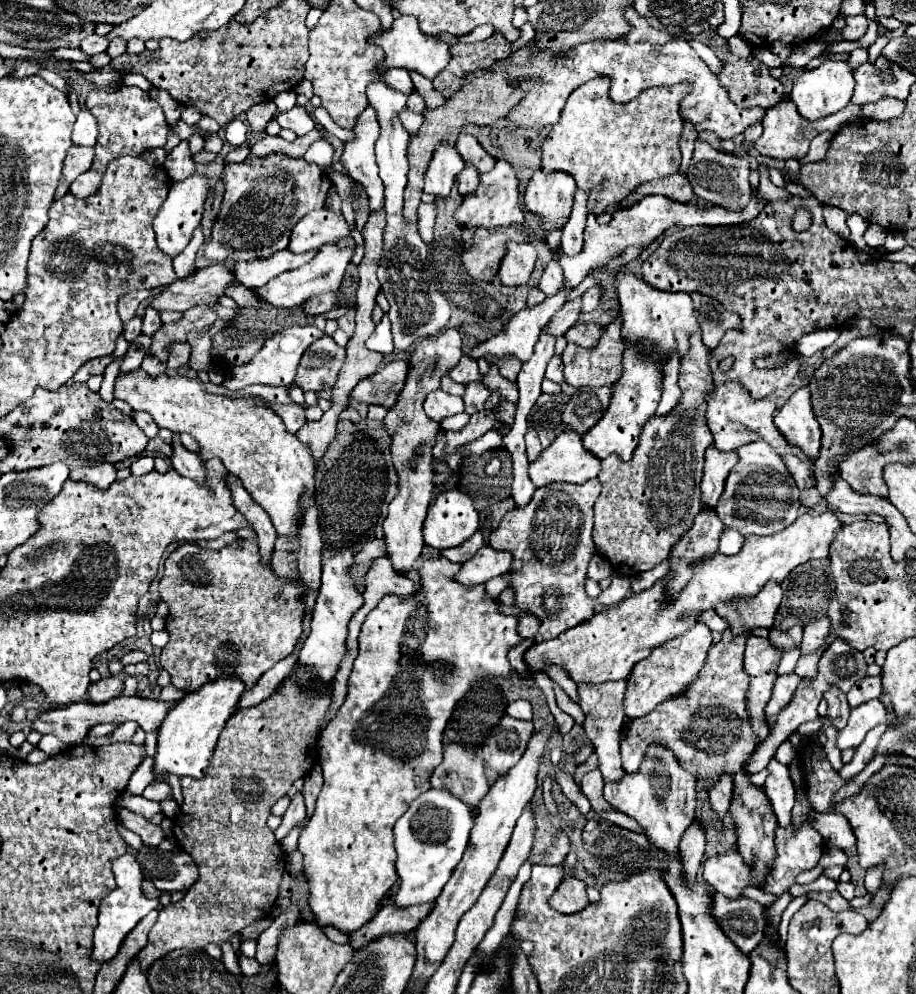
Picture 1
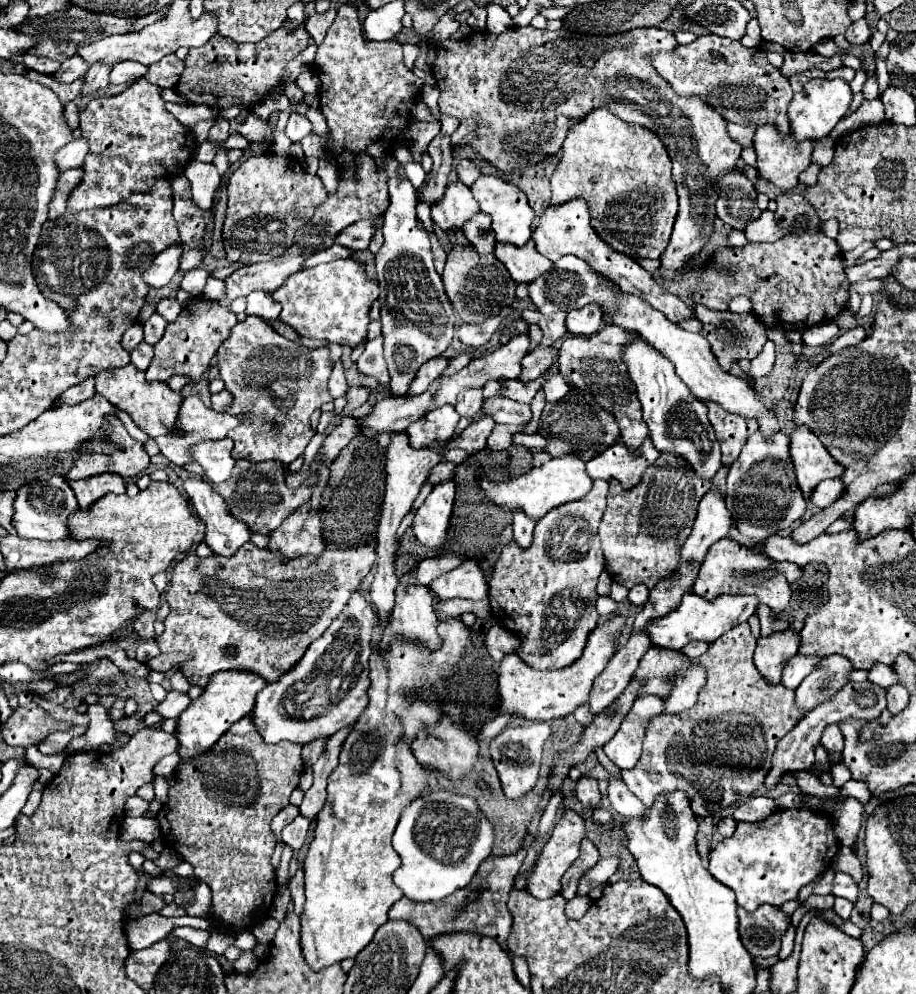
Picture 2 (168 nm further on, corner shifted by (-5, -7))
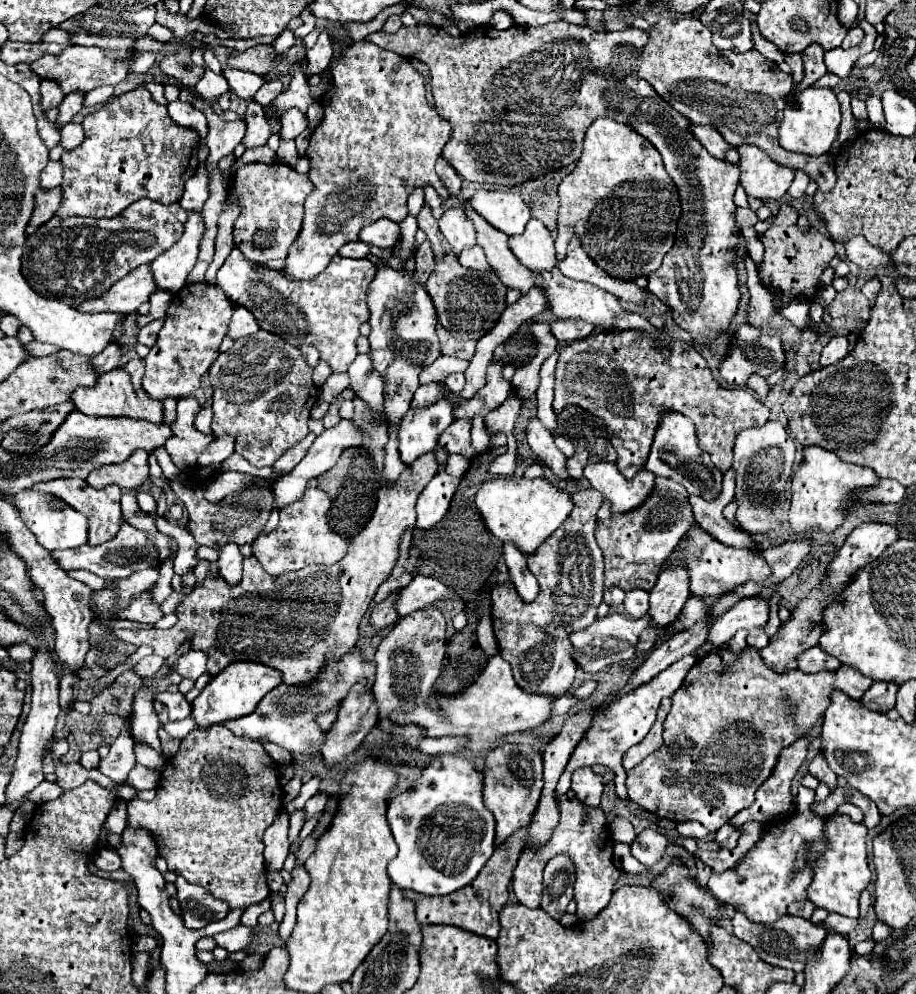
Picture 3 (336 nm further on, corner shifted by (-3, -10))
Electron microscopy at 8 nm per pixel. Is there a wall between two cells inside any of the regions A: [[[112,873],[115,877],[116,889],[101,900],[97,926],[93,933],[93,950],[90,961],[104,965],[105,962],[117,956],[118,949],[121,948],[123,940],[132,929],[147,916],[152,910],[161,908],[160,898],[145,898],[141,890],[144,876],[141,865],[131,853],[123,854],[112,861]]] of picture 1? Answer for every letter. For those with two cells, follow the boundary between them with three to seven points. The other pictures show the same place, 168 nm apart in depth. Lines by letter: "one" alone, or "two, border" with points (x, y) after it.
A: one

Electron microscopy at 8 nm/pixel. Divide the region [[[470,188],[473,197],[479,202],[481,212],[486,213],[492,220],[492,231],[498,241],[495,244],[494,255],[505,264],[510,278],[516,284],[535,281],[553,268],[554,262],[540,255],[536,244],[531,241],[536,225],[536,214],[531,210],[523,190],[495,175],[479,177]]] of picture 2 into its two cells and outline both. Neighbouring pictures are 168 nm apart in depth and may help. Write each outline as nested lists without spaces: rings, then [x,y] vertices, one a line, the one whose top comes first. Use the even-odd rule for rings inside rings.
[[[495,175],[479,177],[470,188],[473,197],[479,202],[481,212],[486,213],[492,220],[492,231],[496,241],[524,246],[532,240],[536,214],[531,210],[523,190]]]
[[[532,241],[524,246],[515,246],[506,242],[495,244],[494,255],[505,264],[510,278],[518,283],[530,283],[553,268],[554,262],[537,251]]]

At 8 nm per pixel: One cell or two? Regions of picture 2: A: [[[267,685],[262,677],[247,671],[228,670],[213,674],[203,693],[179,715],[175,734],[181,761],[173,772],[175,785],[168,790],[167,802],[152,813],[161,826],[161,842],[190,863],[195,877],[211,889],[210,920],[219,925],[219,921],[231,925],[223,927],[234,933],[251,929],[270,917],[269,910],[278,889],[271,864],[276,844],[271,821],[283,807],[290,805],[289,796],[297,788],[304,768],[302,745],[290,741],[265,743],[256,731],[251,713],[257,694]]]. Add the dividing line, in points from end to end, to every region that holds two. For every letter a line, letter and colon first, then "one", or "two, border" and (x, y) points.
A: two, border (250, 716), (243, 716), (236, 721), (201, 755), (189, 757), (181, 761)

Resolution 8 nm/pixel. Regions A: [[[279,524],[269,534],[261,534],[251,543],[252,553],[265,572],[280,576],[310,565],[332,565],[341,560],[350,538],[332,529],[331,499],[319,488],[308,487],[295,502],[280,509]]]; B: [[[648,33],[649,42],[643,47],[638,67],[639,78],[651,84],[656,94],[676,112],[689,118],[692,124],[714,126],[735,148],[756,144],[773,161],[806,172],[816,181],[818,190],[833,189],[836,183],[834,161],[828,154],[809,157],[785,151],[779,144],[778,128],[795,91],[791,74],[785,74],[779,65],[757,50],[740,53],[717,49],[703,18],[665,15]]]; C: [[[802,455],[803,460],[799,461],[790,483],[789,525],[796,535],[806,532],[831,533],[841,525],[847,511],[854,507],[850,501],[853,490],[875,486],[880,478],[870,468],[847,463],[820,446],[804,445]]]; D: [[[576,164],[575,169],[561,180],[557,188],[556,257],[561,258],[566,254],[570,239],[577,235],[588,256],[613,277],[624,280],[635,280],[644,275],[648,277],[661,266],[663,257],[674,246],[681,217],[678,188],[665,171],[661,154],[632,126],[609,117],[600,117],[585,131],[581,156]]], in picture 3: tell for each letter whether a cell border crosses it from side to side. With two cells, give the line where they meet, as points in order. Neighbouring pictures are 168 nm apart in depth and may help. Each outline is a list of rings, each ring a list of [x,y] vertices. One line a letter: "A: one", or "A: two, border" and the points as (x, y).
A: one
B: one
C: one
D: one

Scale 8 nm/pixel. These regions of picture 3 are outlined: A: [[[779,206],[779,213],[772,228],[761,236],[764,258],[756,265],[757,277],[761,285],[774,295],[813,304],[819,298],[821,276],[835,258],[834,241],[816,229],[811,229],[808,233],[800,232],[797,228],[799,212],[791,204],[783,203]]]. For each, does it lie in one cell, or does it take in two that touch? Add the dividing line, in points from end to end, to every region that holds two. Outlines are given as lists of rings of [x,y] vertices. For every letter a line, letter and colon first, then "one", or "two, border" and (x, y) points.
A: one

